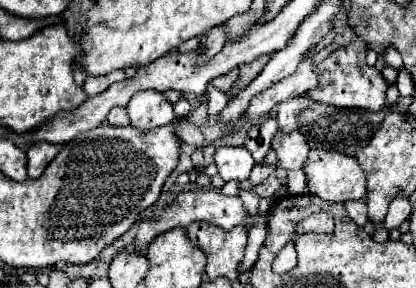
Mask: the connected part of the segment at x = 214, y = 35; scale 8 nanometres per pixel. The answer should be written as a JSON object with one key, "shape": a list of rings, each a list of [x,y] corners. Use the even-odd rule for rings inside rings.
{"shape":[[[225,24],[221,26],[215,26],[213,30],[209,30],[209,34],[205,36],[205,44],[207,44],[207,50],[205,54],[201,54],[203,60],[209,60],[213,54],[217,54],[221,50],[221,46],[227,42],[225,38]]]}

